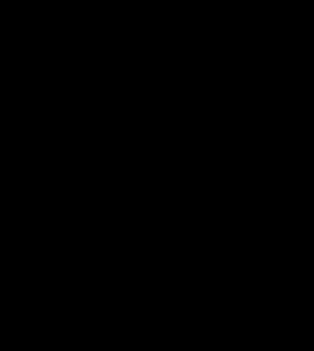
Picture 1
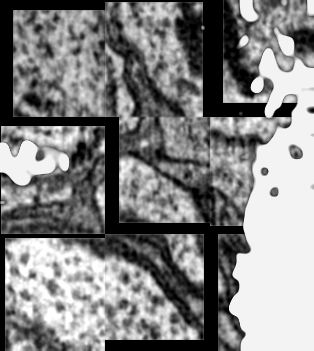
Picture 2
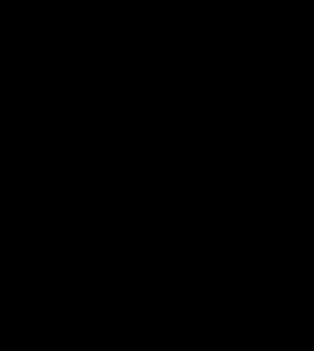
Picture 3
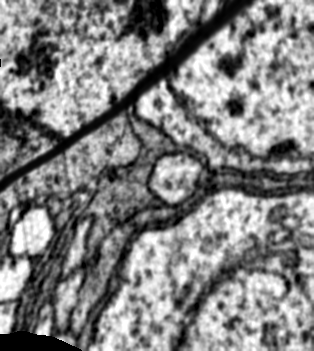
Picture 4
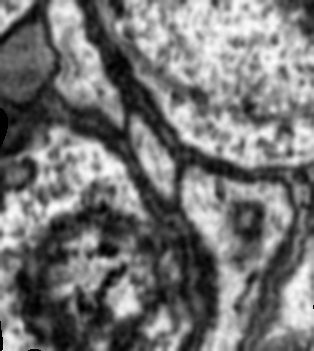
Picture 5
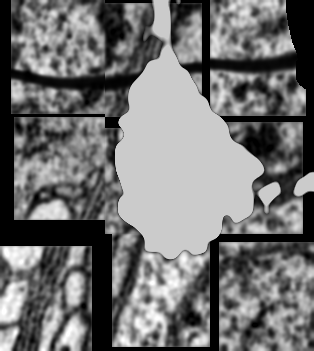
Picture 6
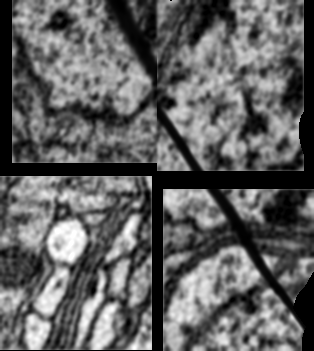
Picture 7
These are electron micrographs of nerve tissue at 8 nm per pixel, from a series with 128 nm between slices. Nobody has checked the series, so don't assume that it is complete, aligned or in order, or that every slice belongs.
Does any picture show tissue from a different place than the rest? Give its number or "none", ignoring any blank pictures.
5

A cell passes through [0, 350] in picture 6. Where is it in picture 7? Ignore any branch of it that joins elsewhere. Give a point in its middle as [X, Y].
[37, 331]

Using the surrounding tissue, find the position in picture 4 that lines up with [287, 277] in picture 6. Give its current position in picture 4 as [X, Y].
[282, 272]

